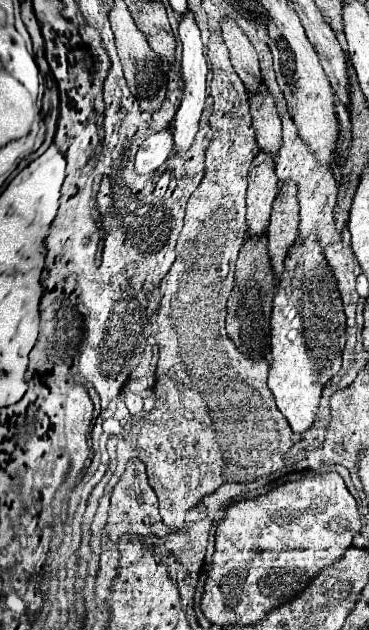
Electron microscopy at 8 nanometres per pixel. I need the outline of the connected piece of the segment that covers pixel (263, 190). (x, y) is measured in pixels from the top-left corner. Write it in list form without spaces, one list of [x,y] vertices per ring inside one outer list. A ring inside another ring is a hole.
[[[258,151],[252,159],[254,163],[248,169],[248,195],[246,195],[246,221],[248,221],[248,235],[260,237],[266,233],[272,213],[272,201],[278,193],[278,181],[274,171],[274,159],[268,157],[264,151]]]

